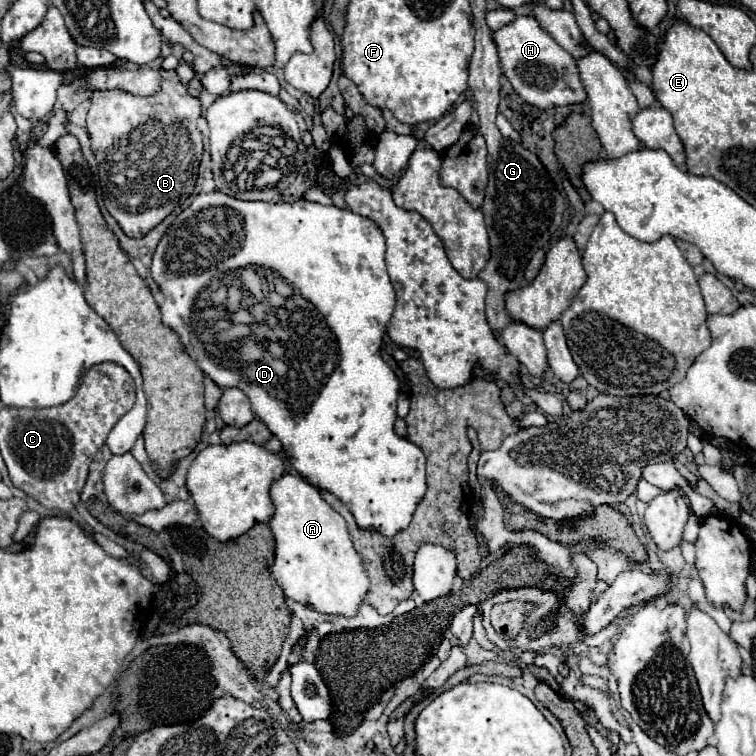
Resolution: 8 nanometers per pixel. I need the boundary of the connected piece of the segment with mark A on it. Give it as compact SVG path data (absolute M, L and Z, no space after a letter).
M283 474L271 486L271 498L275 504L275 516L269 526L277 542L271 570L283 594L321 614L353 618L369 592L369 578L361 554L353 548L343 516L335 512L319 496L319 490L301 476Z

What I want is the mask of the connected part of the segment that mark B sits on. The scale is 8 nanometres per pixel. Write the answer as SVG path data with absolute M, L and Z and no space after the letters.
M165 70L163 90L149 98L141 98L123 90L105 90L91 94L87 130L91 136L91 150L95 154L101 154L97 156L97 162L103 202L129 238L143 238L191 196L197 180L199 160L203 154L201 132L197 130L197 118L201 116L201 110L201 102L187 92L187 84L183 84L175 72Z

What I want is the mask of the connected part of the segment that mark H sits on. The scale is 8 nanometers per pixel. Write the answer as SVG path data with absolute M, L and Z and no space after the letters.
M517 16L515 22L503 26L493 34L493 40L499 50L503 74L513 84L515 92L523 96L529 104L539 108L555 108L555 106L571 106L581 104L587 98L583 88L577 60L565 52L533 16Z

